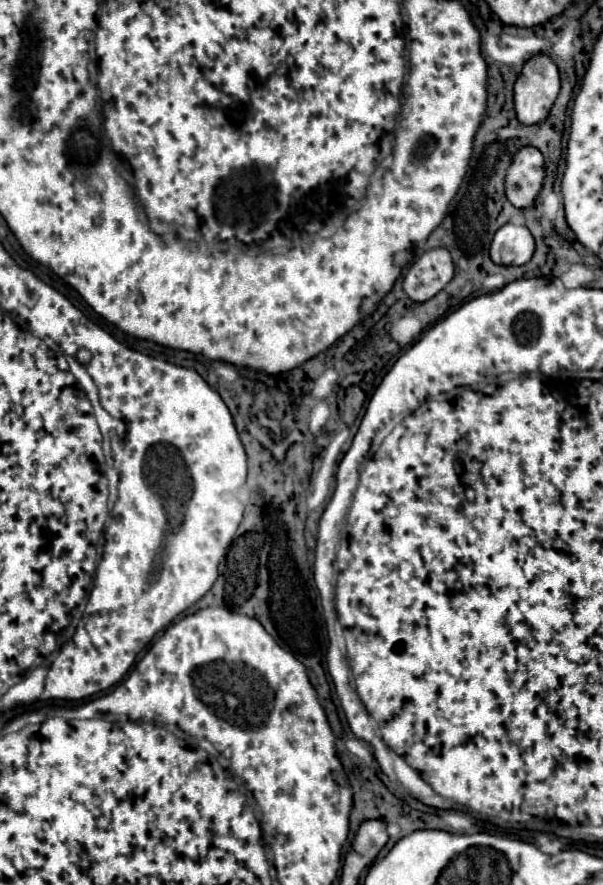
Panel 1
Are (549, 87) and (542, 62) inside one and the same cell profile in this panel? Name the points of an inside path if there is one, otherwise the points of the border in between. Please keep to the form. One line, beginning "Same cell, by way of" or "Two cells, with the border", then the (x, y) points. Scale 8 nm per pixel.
Same cell, by way of (552, 75)

